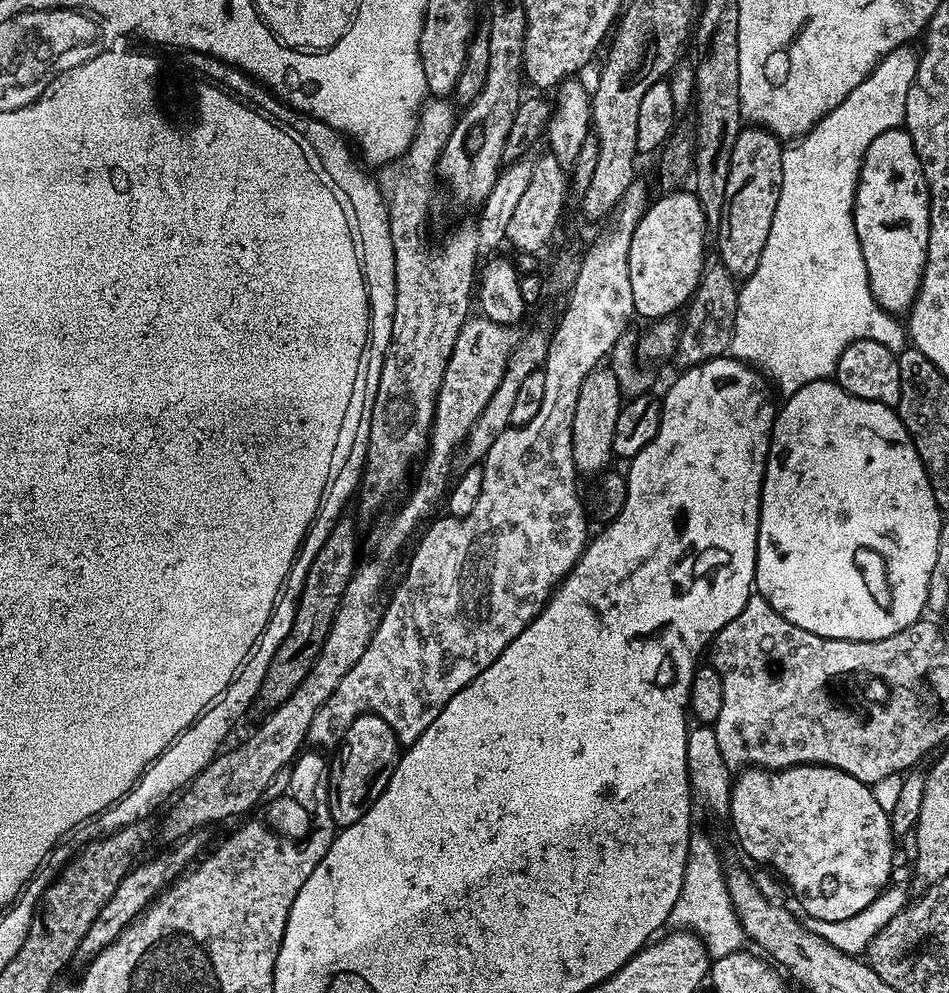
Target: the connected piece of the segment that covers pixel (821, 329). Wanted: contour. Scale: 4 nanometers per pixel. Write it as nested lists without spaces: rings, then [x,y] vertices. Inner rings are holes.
[[[905,46],[890,50],[890,54],[886,54],[886,58],[882,58],[882,62],[878,62],[878,66],[874,66],[871,74],[837,108],[827,112],[808,133],[784,148],[782,154],[782,190],[778,194],[778,210],[774,210],[774,218],[770,222],[770,235],[767,236],[766,246],[762,249],[762,259],[758,261],[758,270],[754,270],[754,274],[750,274],[748,279],[739,285],[736,293],[736,317],[734,318],[730,349],[731,355],[735,359],[744,364],[750,364],[763,373],[767,383],[773,389],[776,387],[781,392],[781,397],[793,396],[795,392],[802,390],[802,386],[806,386],[815,380],[827,380],[835,377],[838,358],[842,358],[842,350],[846,350],[846,346],[850,346],[850,342],[855,340],[882,342],[882,346],[886,346],[890,351],[897,354],[909,347],[910,341],[905,325],[901,321],[899,324],[896,321],[899,319],[893,313],[885,312],[884,309],[880,308],[870,290],[870,282],[866,274],[866,258],[862,258],[862,246],[858,242],[858,234],[854,230],[854,214],[852,211],[854,210],[860,167],[864,161],[866,150],[870,150],[870,142],[874,142],[874,138],[878,138],[878,134],[886,134],[886,130],[899,128],[904,123],[906,94],[910,94],[910,86],[914,82],[916,71],[920,65],[917,49],[914,49],[915,47]]]

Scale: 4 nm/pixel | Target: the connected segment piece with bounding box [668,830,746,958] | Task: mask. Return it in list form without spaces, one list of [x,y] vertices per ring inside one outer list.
[[[700,830],[693,831],[690,838],[682,894],[678,894],[674,910],[670,910],[668,924],[676,930],[695,932],[712,958],[734,954],[745,947],[744,927],[734,910],[734,902],[730,902],[730,890],[726,886],[726,864],[720,861],[715,842]]]

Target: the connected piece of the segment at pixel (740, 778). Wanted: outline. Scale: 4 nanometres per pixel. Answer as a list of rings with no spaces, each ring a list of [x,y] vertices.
[[[799,764],[793,768],[781,768],[769,770],[749,766],[739,773],[732,781],[732,801],[728,807],[732,828],[736,831],[736,840],[740,848],[752,860],[757,860],[760,866],[767,866],[777,877],[782,878],[785,885],[792,887],[800,908],[805,912],[805,917],[813,920],[825,920],[826,922],[842,922],[842,918],[850,918],[855,921],[864,913],[866,906],[878,898],[878,894],[889,887],[892,876],[892,822],[889,813],[880,805],[880,800],[875,796],[869,785],[862,783],[858,778],[846,774],[837,768],[827,768],[824,764]]]

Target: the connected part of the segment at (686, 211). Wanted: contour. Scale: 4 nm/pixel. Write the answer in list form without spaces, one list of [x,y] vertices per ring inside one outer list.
[[[668,190],[649,203],[648,209],[644,211],[644,217],[638,222],[638,226],[634,230],[634,238],[630,238],[630,286],[634,293],[634,306],[636,307],[636,316],[642,318],[645,316],[645,321],[653,322],[660,320],[666,316],[679,313],[681,309],[687,305],[688,301],[692,299],[696,292],[696,287],[700,285],[700,278],[704,274],[706,261],[704,261],[704,239],[709,239],[709,232],[707,230],[706,220],[703,216],[702,206],[698,202],[695,191],[688,190],[688,192],[680,192],[684,190]]]

